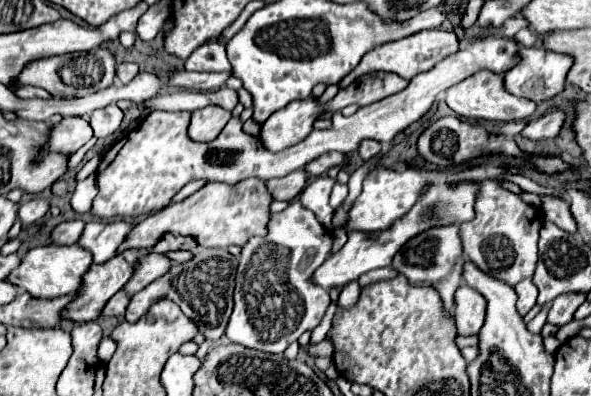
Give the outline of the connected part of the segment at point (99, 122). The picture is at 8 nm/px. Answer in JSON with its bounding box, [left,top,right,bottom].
[89,104,123,138]

